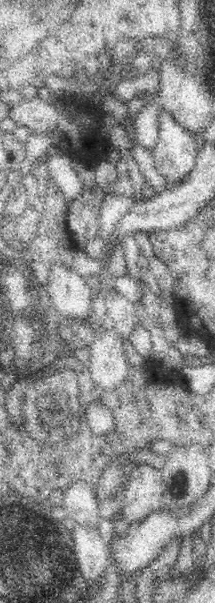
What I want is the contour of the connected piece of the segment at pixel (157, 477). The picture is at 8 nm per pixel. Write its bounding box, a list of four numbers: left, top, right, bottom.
[121,464,164,524]

